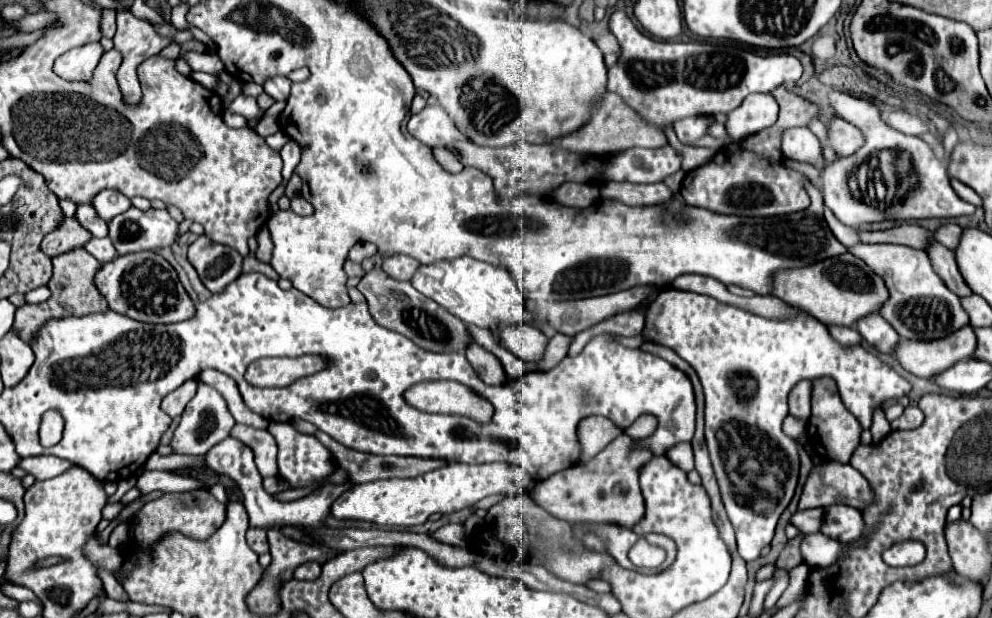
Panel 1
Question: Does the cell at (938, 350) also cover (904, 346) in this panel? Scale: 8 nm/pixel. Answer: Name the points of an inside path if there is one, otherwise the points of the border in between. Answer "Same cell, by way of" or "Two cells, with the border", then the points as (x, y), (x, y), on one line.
Same cell, by way of (921, 355)

